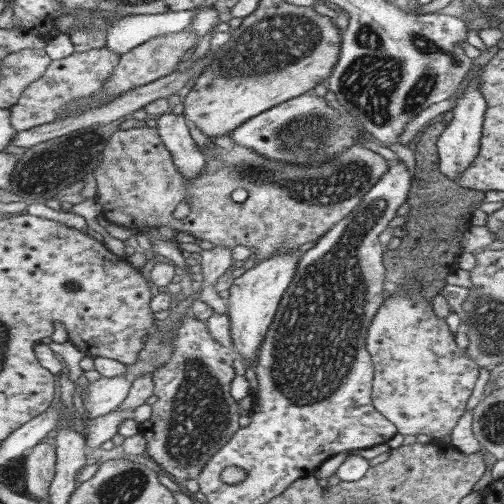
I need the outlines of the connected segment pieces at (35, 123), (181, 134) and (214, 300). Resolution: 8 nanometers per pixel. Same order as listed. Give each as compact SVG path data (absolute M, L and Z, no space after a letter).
M108 46L101 49L74 52L60 60L52 60L44 76L28 84L17 104L13 104L7 113L11 116L11 124L17 131L51 124L56 118L65 116L65 109L74 107L77 99L94 99L97 95L105 94L105 85L112 77L114 68L120 62L120 55Z
M164 113L158 118L158 134L162 145L171 153L172 161L184 180L196 180L206 168L205 156L190 136L190 125L183 115Z
M214 245L210 250L201 250L200 253L203 281L198 299L210 305L214 313L226 313L227 303L218 295L215 284L222 274L230 270L234 260L232 249L224 245Z

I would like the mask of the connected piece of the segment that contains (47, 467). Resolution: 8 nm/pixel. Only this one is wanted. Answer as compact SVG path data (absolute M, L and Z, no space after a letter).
M38 442L31 451L25 462L27 475L24 490L28 495L46 503L50 498L50 484L56 472L55 447L49 443Z

